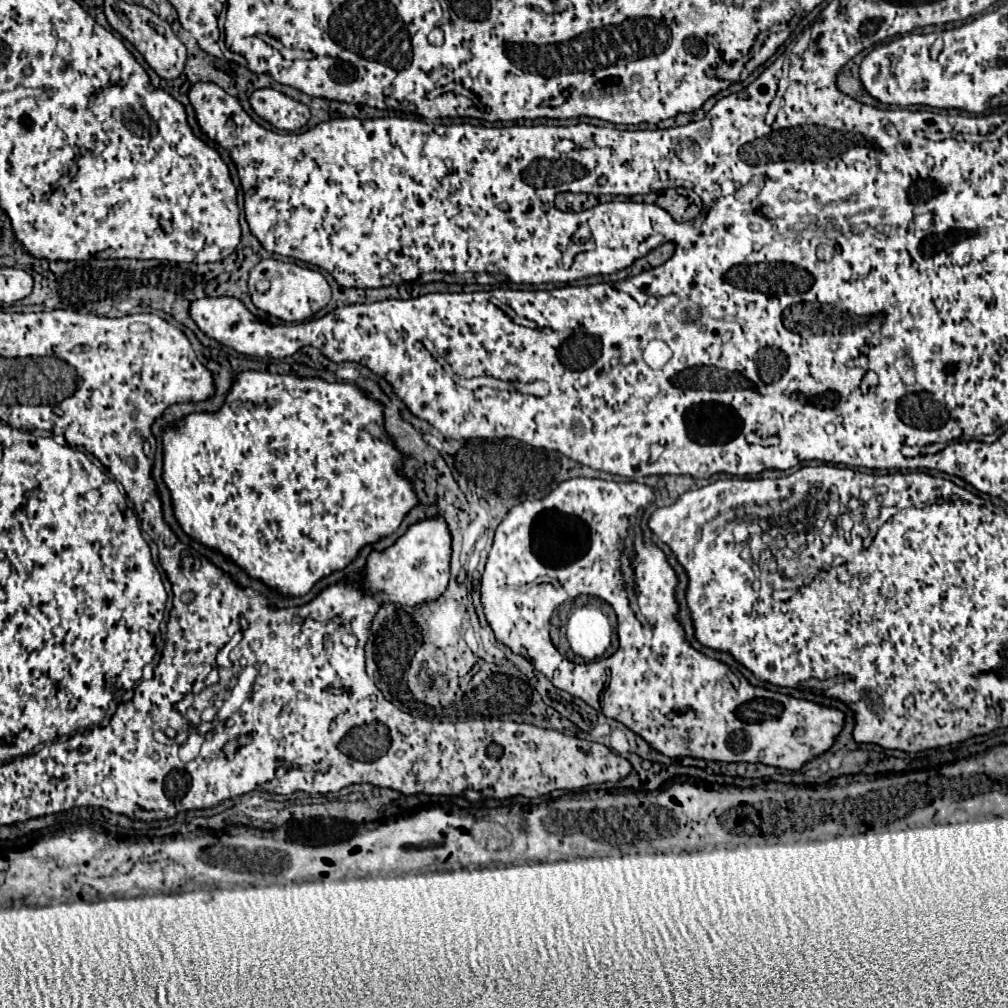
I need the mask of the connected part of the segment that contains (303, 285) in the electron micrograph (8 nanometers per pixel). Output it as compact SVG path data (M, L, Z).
M262 259L250 271L248 287L250 287L252 303L258 309L262 309L282 321L288 321L288 323L296 323L296 321L304 321L308 317L312 317L316 311L320 311L330 301L330 285L328 285L326 277L320 271L300 267L290 261Z

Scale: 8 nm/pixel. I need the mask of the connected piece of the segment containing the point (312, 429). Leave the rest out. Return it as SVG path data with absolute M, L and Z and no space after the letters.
M240 371L234 375L232 387L226 393L224 405L216 413L188 413L162 431L164 465L162 481L172 495L174 517L182 531L196 543L218 551L222 557L238 565L248 577L262 581L270 589L284 597L304 597L312 587L334 571L346 569L360 553L364 545L372 545L398 531L408 511L412 511L420 501L414 493L412 481L400 473L402 451L394 445L392 437L384 427L384 405L370 397L366 391L354 383L328 383L320 377L298 377L298 375L274 375L262 371Z

